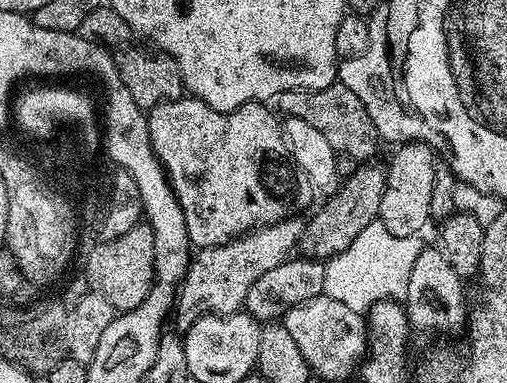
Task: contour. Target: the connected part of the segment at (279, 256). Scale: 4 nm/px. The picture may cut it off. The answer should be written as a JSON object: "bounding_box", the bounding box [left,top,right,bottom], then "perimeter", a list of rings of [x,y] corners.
{"bounding_box":[175,217,305,328],"perimeter":[[[299,217],[287,218],[269,226],[258,226],[254,230],[241,234],[240,237],[222,244],[201,249],[200,254],[191,259],[188,272],[178,290],[178,305],[175,315],[180,316],[181,327],[187,328],[206,314],[235,314],[246,300],[246,292],[270,268],[287,262],[292,250],[301,245],[305,223]]]}

